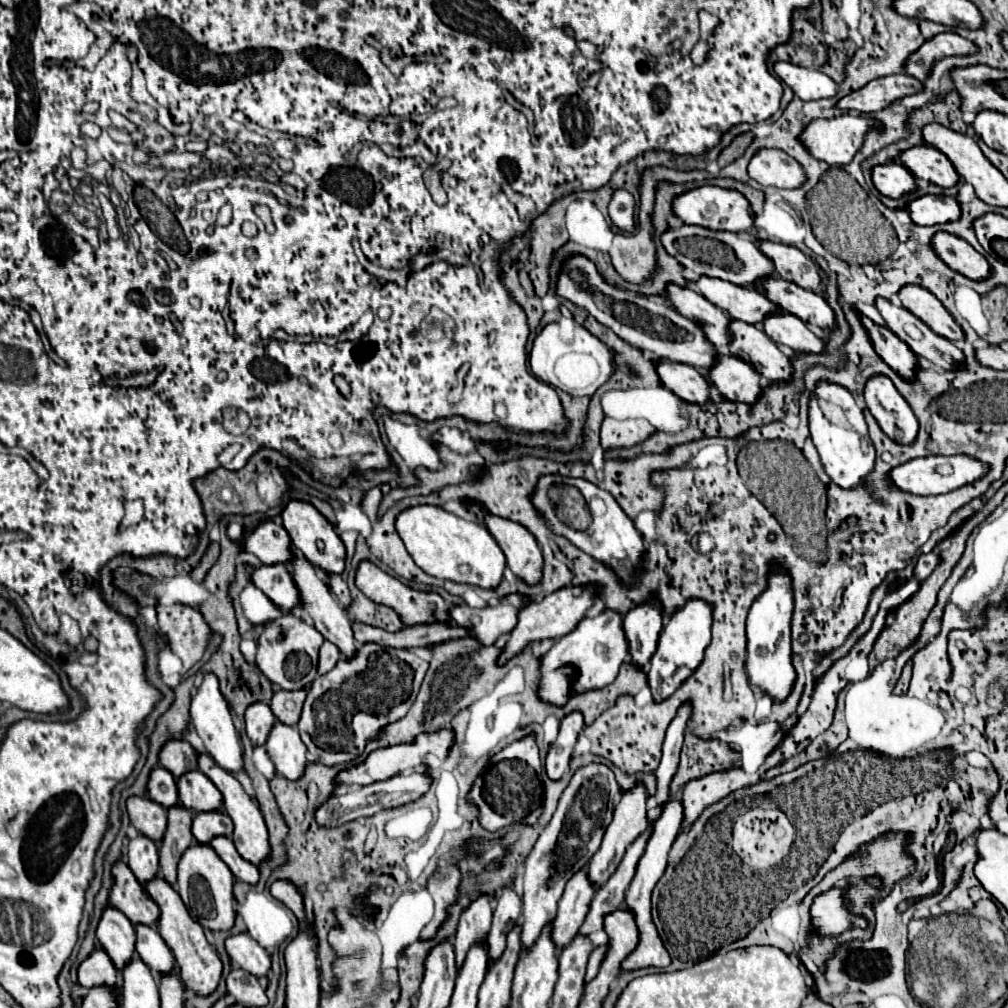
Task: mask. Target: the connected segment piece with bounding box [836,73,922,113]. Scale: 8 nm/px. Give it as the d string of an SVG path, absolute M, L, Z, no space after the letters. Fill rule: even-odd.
M896 73L880 79L868 81L864 87L844 95L836 109L842 111L858 111L858 113L872 113L884 109L888 103L892 103L898 97L916 93L922 89L922 83L906 73Z

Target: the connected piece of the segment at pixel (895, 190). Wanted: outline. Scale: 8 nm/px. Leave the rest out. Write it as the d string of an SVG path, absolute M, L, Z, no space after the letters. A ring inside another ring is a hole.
M894 161L872 167L872 183L882 195L892 199L898 199L900 195L916 189L912 173Z

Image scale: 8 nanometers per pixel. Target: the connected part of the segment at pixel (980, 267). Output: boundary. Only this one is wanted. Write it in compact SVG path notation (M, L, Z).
M938 231L930 239L930 247L950 269L968 279L984 279L990 275L988 261L970 243L952 233Z

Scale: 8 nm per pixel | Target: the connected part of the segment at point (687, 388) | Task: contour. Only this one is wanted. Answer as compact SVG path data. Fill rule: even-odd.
M660 359L660 361L654 361L654 369L660 377L660 383L666 389L670 389L674 395L680 395L680 399L688 403L708 401L708 381L694 367Z

